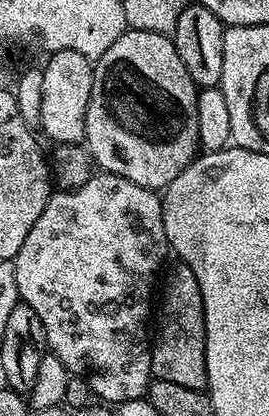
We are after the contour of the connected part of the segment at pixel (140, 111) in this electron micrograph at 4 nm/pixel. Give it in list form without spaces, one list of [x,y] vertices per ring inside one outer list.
[[[128,28],[121,36],[117,36],[117,40],[113,40],[113,45],[110,48],[105,48],[105,52],[100,58],[94,59],[91,75],[93,76],[93,88],[89,92],[89,108],[85,112],[83,137],[94,165],[100,171],[121,176],[133,184],[145,187],[146,190],[162,191],[189,163],[195,161],[199,150],[199,137],[197,136],[197,96],[199,90],[195,81],[189,76],[189,72],[185,72],[185,64],[181,64],[181,56],[177,56],[174,41],[166,34]]]

